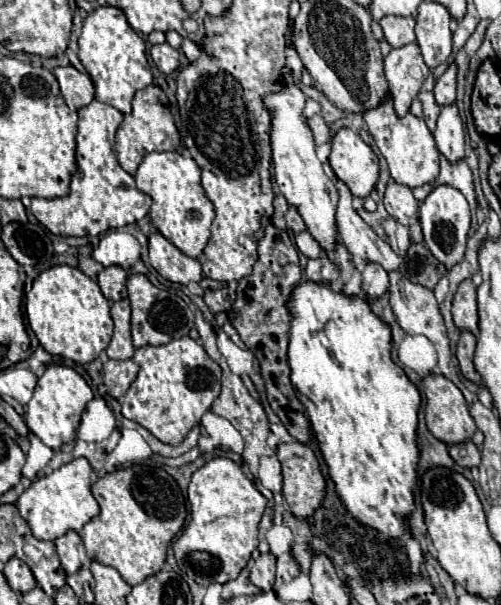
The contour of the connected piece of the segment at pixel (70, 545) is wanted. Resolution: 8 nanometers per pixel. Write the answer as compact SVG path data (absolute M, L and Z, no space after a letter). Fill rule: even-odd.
M68 531L66 535L58 537L56 541L56 551L58 551L58 557L60 557L60 563L64 567L64 571L68 575L76 573L78 569L86 567L90 563L86 551L84 551L84 545L82 545L82 539L76 531Z

